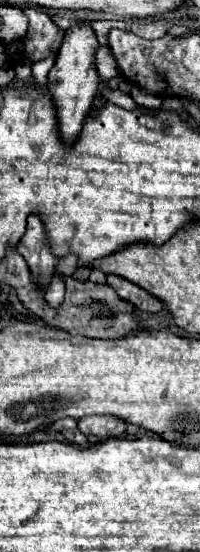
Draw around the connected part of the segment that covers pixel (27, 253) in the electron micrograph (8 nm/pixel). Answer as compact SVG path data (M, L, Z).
M36 216L28 218L28 230L18 244L18 252L28 262L36 280L40 280L40 284L44 286L42 290L46 290L50 280L52 280L56 256L48 248L48 240L46 240L46 234L44 234L44 224L42 224L40 218L36 218Z

